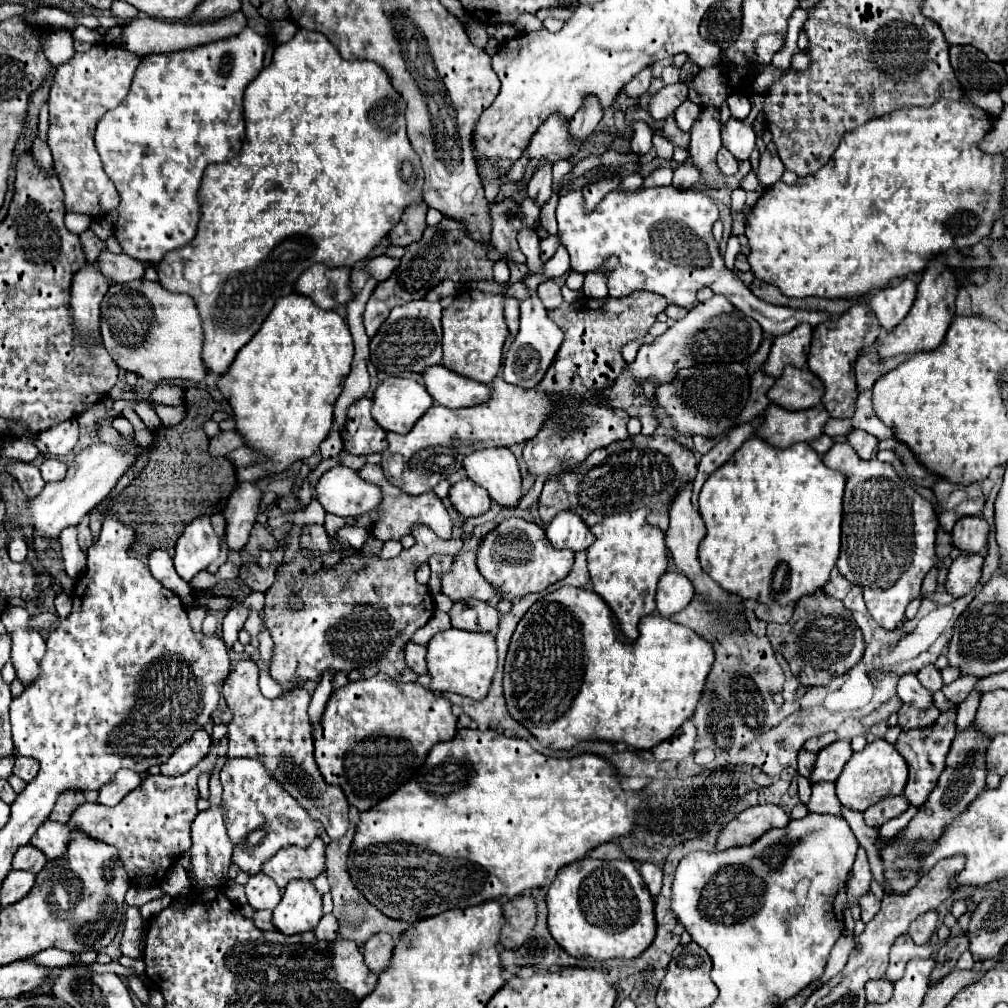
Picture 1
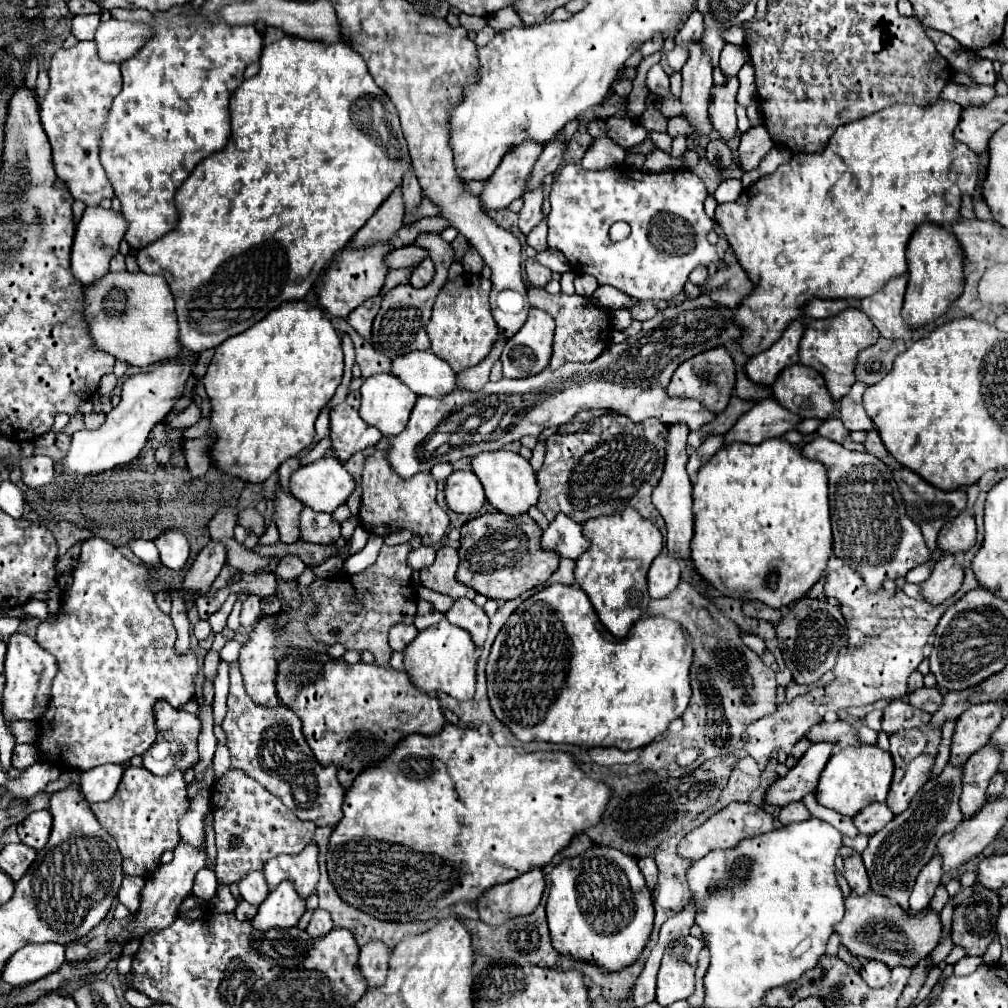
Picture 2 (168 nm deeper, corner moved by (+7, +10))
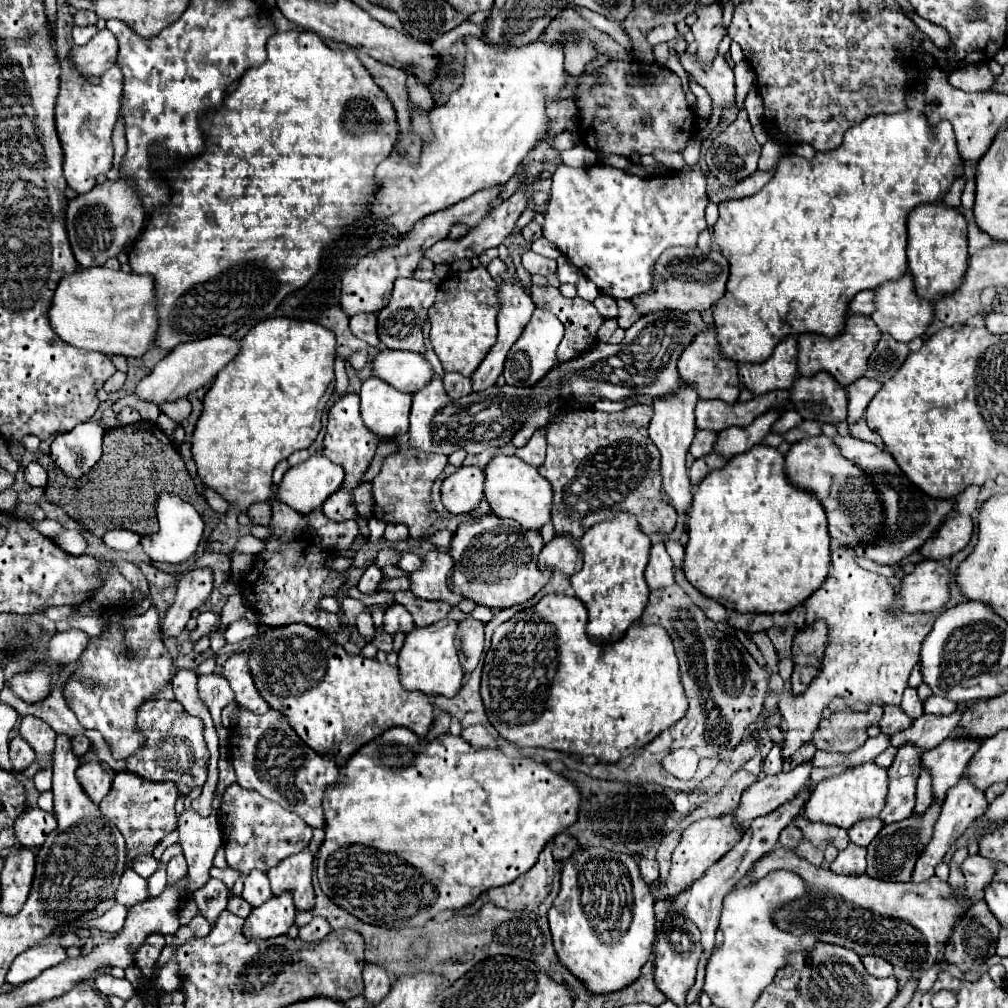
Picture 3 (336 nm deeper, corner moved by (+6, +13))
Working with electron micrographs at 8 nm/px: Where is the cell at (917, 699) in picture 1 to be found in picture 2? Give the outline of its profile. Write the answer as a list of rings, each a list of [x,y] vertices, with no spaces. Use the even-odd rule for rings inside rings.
[[[923,686],[923,688],[917,688],[917,690],[909,692],[909,694],[907,694],[907,700],[909,700],[915,708],[921,708],[921,710],[933,714],[933,712],[939,708],[939,704],[941,704],[941,692],[939,692],[937,688],[927,688],[927,686]]]

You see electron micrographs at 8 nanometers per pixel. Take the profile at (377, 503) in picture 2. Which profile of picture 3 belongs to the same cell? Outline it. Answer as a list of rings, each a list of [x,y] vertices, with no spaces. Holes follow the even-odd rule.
[[[414,449],[390,455],[374,479],[374,515],[386,523],[404,523],[408,525],[412,539],[422,539],[424,531],[434,523],[434,515],[430,511],[430,487],[444,471],[446,463],[446,455]]]

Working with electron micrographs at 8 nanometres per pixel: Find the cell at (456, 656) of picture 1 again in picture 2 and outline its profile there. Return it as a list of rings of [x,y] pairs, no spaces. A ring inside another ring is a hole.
[[[443,618],[439,624],[419,632],[417,638],[405,648],[405,670],[423,692],[443,690],[457,700],[471,700],[477,682],[477,646],[467,630],[453,626]]]

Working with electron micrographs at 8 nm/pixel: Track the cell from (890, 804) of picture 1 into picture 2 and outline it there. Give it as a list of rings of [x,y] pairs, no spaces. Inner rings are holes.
[[[873,802],[853,816],[853,824],[857,826],[857,830],[867,836],[871,836],[873,832],[879,832],[891,820],[893,820],[893,812],[885,802]]]

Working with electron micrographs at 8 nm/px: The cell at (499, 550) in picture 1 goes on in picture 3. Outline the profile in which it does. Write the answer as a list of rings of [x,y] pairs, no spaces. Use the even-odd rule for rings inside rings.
[[[494,513],[468,519],[456,529],[448,551],[454,559],[450,577],[452,591],[490,609],[508,609],[526,603],[552,577],[548,569],[536,569],[536,557],[542,547],[544,543],[538,531],[522,533],[520,525],[512,519],[500,519]]]

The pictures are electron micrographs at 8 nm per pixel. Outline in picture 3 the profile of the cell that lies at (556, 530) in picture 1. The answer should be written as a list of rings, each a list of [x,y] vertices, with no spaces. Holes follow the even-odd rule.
[[[554,537],[538,555],[538,569],[560,571],[572,577],[582,569],[582,553],[568,537]]]

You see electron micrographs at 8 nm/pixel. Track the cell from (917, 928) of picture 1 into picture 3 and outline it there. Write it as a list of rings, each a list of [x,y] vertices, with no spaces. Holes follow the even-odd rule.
[[[962,777],[960,783],[958,783],[952,791],[948,791],[948,797],[946,797],[946,801],[944,801],[944,805],[942,805],[940,817],[938,817],[938,821],[936,821],[936,825],[934,825],[932,841],[924,847],[924,851],[920,853],[920,857],[918,857],[918,861],[916,861],[916,869],[912,871],[912,881],[926,881],[926,879],[930,879],[930,877],[934,875],[934,867],[944,859],[948,847],[968,829],[968,825],[970,825],[974,819],[982,817],[982,815],[986,813],[986,809],[988,809],[988,801],[986,801],[984,793],[982,793],[980,789],[976,789],[976,787],[968,781],[968,777]]]

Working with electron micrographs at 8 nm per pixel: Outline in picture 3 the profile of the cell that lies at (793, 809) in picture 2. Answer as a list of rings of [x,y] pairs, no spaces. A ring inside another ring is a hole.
[[[794,823],[788,825],[788,827],[780,833],[780,843],[782,843],[782,847],[796,847],[802,839],[804,839],[804,835],[802,835],[802,831],[800,831]]]

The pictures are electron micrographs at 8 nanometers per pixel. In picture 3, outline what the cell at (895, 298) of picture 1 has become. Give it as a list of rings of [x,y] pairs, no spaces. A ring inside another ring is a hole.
[[[906,273],[902,279],[884,283],[880,289],[876,289],[876,311],[872,313],[872,319],[882,333],[890,333],[896,341],[910,343],[914,337],[922,337],[930,327],[934,319],[934,305],[918,297],[914,289],[914,279],[910,273]]]

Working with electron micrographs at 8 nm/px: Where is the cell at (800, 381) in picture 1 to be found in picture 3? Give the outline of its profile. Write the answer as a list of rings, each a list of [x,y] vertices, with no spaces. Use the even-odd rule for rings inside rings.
[[[828,373],[798,377],[790,389],[790,407],[802,417],[820,423],[846,421],[846,389]]]

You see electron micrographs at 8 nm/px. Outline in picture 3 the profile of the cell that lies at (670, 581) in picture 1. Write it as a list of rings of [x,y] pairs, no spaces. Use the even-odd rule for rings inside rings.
[[[656,543],[650,547],[650,559],[648,559],[648,567],[646,567],[644,575],[646,575],[646,583],[650,589],[674,585],[672,559],[666,553],[664,543]]]

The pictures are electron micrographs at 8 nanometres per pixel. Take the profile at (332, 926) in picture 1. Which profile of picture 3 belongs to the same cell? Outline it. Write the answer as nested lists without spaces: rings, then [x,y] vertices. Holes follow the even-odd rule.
[[[312,917],[312,921],[304,927],[300,927],[300,939],[306,943],[314,943],[314,941],[322,941],[328,933],[332,931],[332,927],[328,925],[328,921],[324,921],[322,917]]]

